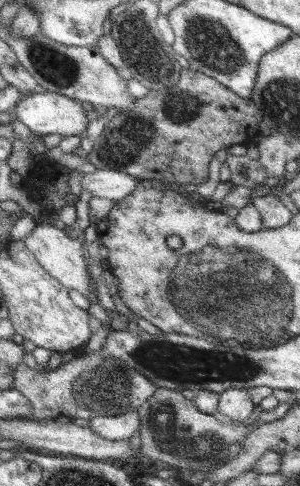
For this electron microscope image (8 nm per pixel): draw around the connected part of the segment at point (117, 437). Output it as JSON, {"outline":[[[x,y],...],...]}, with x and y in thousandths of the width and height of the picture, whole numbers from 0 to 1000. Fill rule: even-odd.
{"outline":[[[460,846],[407,856],[323,856],[297,864],[297,879],[337,901],[363,907],[423,907],[467,885],[470,860]]]}

